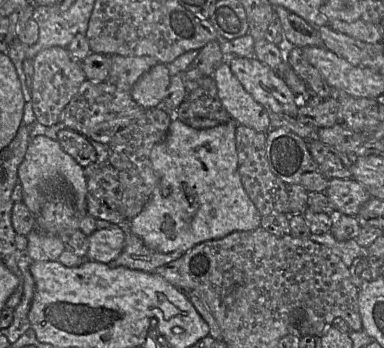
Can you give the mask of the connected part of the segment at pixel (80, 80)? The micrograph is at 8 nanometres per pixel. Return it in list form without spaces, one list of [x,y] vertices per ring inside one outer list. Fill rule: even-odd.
[[[54,46],[40,51],[34,58],[34,75],[31,97],[36,120],[45,126],[60,122],[60,116],[86,81],[82,61],[71,57],[67,48]]]

